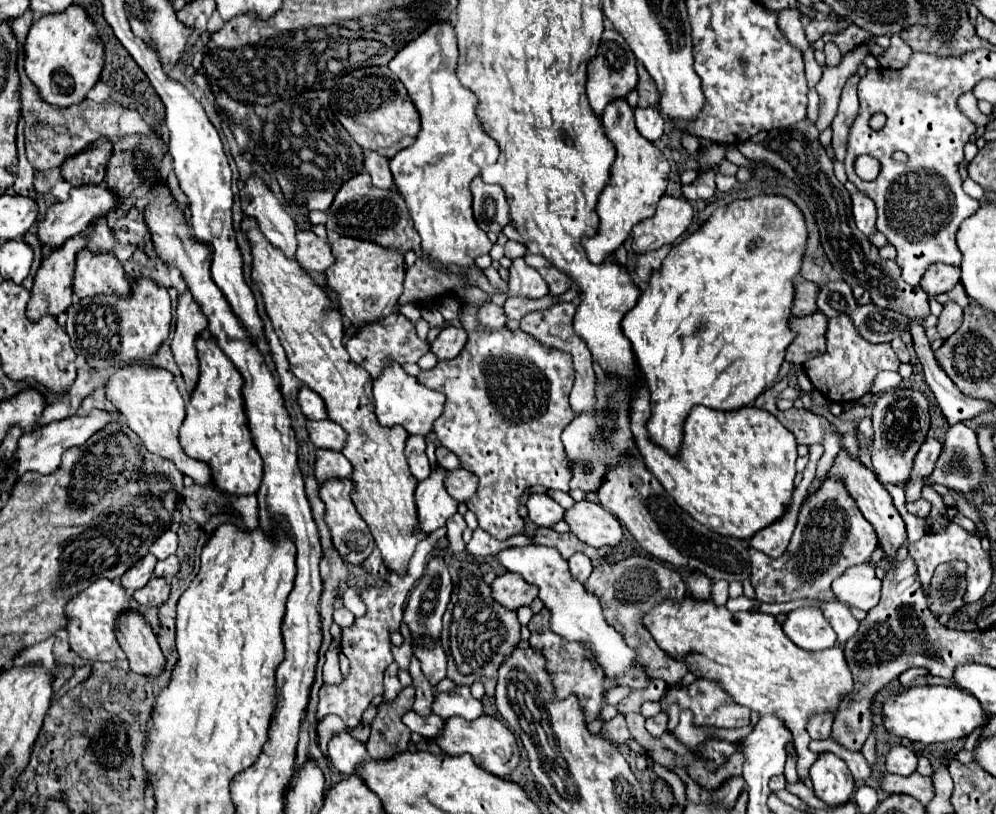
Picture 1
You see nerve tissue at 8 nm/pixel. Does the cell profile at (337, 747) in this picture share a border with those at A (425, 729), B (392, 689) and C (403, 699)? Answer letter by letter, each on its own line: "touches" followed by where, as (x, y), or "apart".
A: apart
B: apart
C: touches (366, 750)

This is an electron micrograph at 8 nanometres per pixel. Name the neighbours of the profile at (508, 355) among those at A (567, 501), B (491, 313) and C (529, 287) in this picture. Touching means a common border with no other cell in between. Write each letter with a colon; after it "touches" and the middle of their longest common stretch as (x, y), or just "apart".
A: touches (558, 490)
B: touches (486, 328)
C: apart

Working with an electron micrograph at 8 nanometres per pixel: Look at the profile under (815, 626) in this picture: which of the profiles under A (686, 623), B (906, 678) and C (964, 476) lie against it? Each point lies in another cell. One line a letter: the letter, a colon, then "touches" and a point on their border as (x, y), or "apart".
A: touches (801, 647)
B: apart
C: apart

